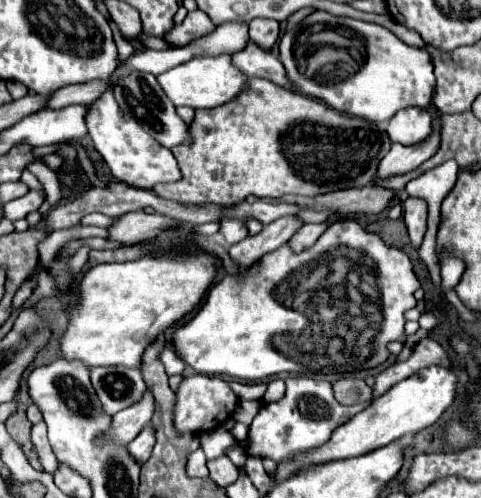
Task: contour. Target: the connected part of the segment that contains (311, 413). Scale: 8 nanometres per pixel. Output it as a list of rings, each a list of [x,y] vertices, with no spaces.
[[[311,375],[289,377],[285,379],[285,383],[287,383],[287,391],[283,399],[275,403],[265,403],[251,423],[251,429],[249,429],[249,453],[251,455],[271,457],[273,461],[281,461],[299,451],[315,449],[329,439],[335,427],[347,423],[353,415],[357,415],[361,409],[369,407],[371,403],[371,401],[365,401],[353,407],[343,407],[335,401],[331,393],[331,383]]]

